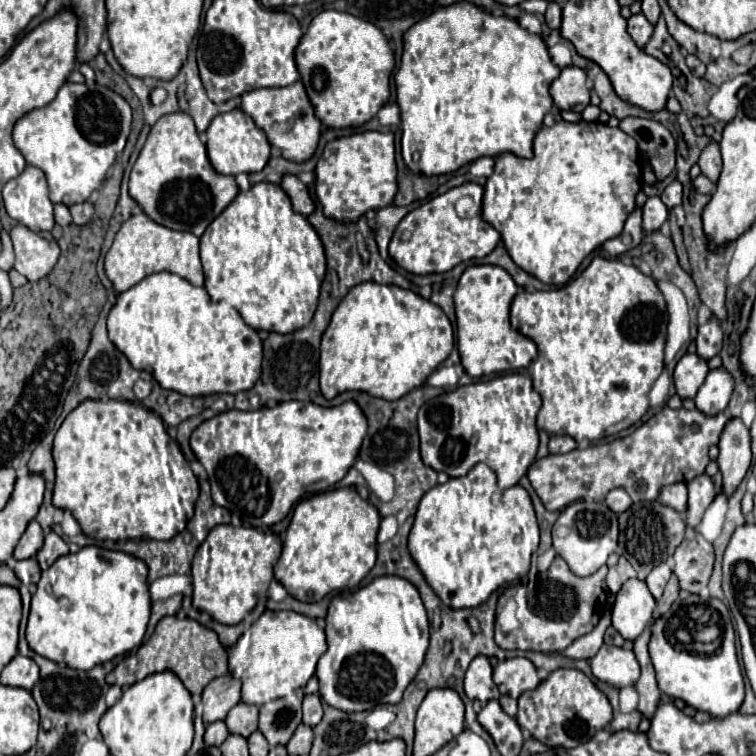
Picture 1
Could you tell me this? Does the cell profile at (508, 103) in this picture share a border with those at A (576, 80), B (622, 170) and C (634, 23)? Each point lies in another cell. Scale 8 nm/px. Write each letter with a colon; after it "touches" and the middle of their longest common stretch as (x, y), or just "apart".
A: touches (550, 86)
B: touches (519, 155)
C: apart

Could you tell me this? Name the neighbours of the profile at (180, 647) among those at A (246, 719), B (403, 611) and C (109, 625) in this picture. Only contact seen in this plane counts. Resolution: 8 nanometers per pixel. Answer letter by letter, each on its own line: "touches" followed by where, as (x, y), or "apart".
A: apart
B: apart
C: touches (134, 650)

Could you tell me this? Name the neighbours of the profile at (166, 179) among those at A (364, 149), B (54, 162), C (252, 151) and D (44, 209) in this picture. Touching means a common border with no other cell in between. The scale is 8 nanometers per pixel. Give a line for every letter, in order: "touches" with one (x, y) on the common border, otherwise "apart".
A: apart
B: apart
C: touches (212, 164)
D: apart

